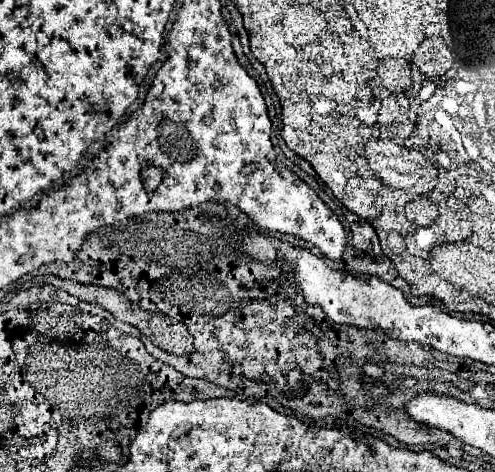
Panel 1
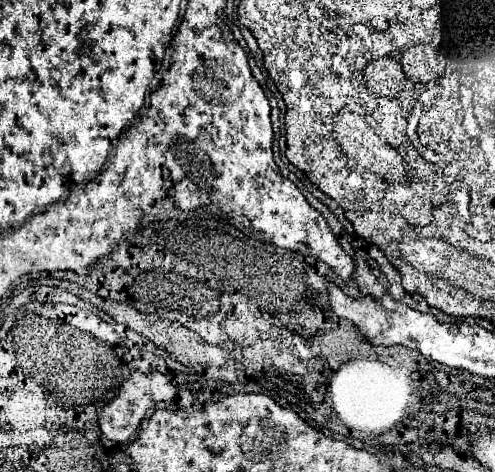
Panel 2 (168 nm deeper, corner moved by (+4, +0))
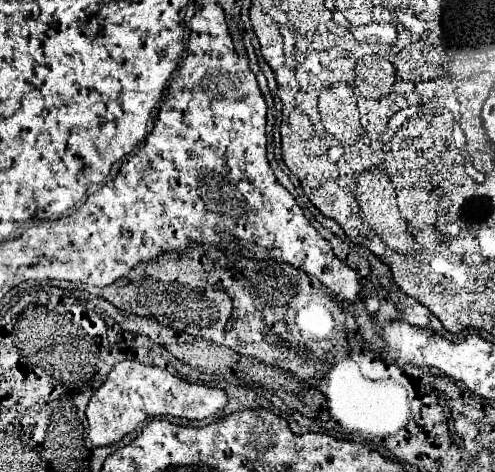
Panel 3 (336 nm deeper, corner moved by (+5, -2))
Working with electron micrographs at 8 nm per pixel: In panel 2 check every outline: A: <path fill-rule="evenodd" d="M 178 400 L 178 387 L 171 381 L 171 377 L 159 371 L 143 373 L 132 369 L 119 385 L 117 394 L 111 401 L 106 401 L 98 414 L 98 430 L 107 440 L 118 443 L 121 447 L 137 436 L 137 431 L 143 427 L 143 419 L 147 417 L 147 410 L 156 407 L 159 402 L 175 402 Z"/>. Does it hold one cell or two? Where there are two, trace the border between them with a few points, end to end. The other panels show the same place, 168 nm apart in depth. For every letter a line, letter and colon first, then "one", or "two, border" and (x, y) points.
A: one

